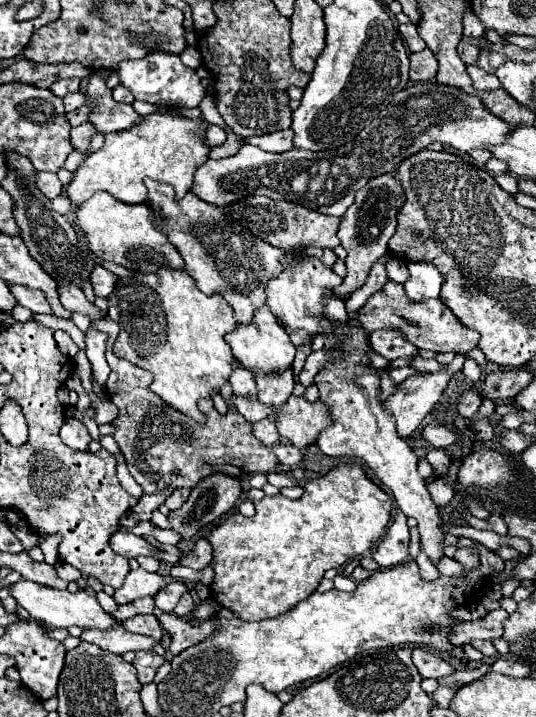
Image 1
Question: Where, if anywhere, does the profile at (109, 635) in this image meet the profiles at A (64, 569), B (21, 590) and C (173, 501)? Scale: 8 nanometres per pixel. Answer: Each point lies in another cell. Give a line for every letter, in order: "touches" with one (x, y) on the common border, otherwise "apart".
A: apart
B: touches (99, 628)
C: apart

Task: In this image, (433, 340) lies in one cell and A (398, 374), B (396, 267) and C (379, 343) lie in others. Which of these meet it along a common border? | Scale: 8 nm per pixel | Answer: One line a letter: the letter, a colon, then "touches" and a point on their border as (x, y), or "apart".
A: apart
B: touches (395, 281)
C: touches (398, 331)

